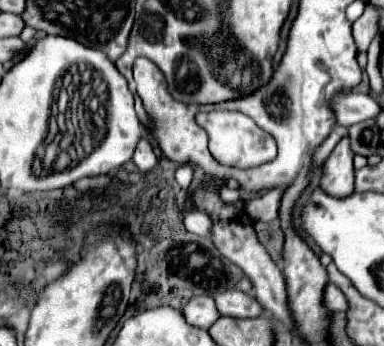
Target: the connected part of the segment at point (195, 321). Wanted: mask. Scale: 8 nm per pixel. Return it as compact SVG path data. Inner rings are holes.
M195 296L195 298L191 298L181 308L181 314L183 314L183 318L185 318L185 322L189 326L203 328L203 330L207 330L219 318L219 312L215 312L215 302L211 300L211 296Z

